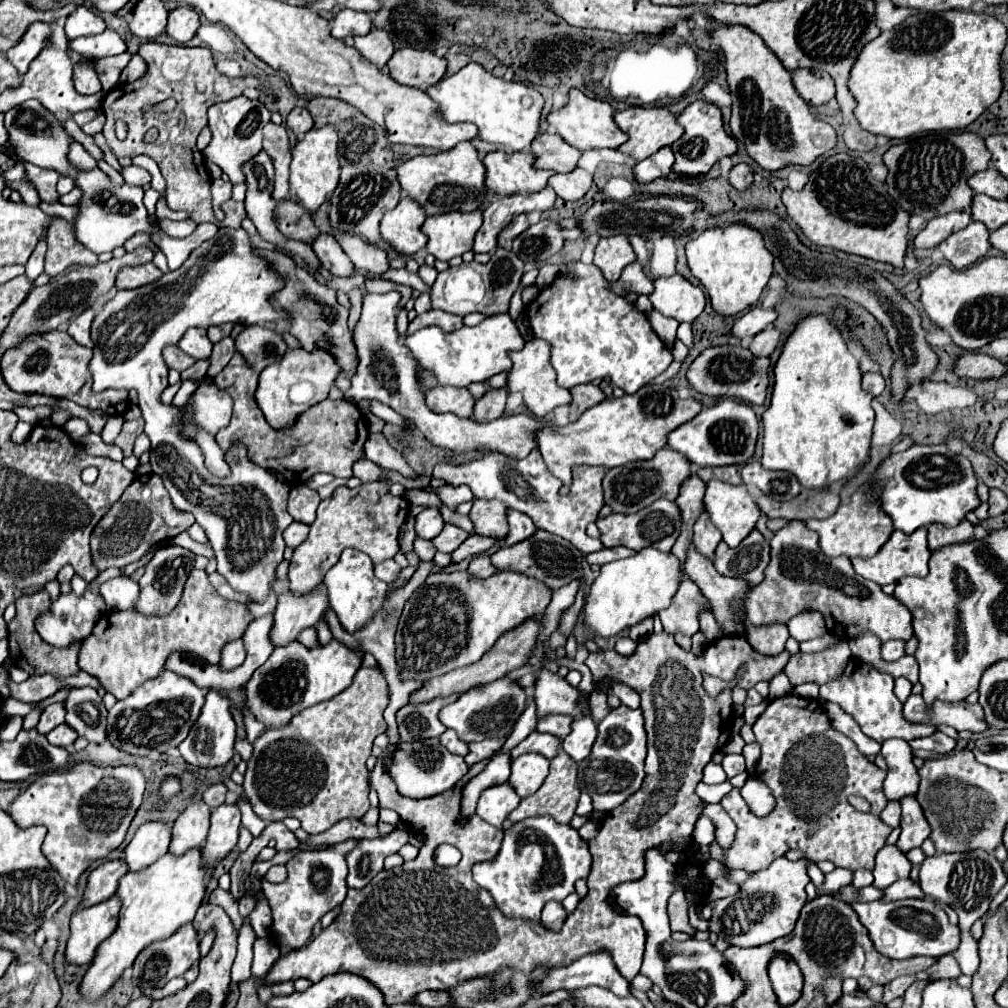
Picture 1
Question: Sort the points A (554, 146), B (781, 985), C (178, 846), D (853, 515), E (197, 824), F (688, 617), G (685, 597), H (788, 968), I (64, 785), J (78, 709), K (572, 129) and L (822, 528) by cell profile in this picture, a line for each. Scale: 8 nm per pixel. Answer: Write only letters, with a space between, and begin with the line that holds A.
A
B H
C E
D L
F G
I
J
K

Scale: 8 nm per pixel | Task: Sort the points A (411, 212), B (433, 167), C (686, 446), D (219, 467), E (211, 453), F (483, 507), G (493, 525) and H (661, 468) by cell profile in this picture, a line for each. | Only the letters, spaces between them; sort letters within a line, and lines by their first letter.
A
B
C
D E
F G
H

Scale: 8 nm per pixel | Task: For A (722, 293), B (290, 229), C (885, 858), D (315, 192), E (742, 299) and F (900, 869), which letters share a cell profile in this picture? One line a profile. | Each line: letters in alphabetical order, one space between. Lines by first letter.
A E
B
C F
D

